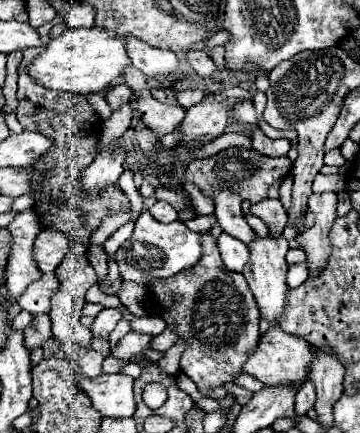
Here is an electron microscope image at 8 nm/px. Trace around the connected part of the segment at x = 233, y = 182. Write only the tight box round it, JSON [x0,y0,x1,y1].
[183,148,291,206]

